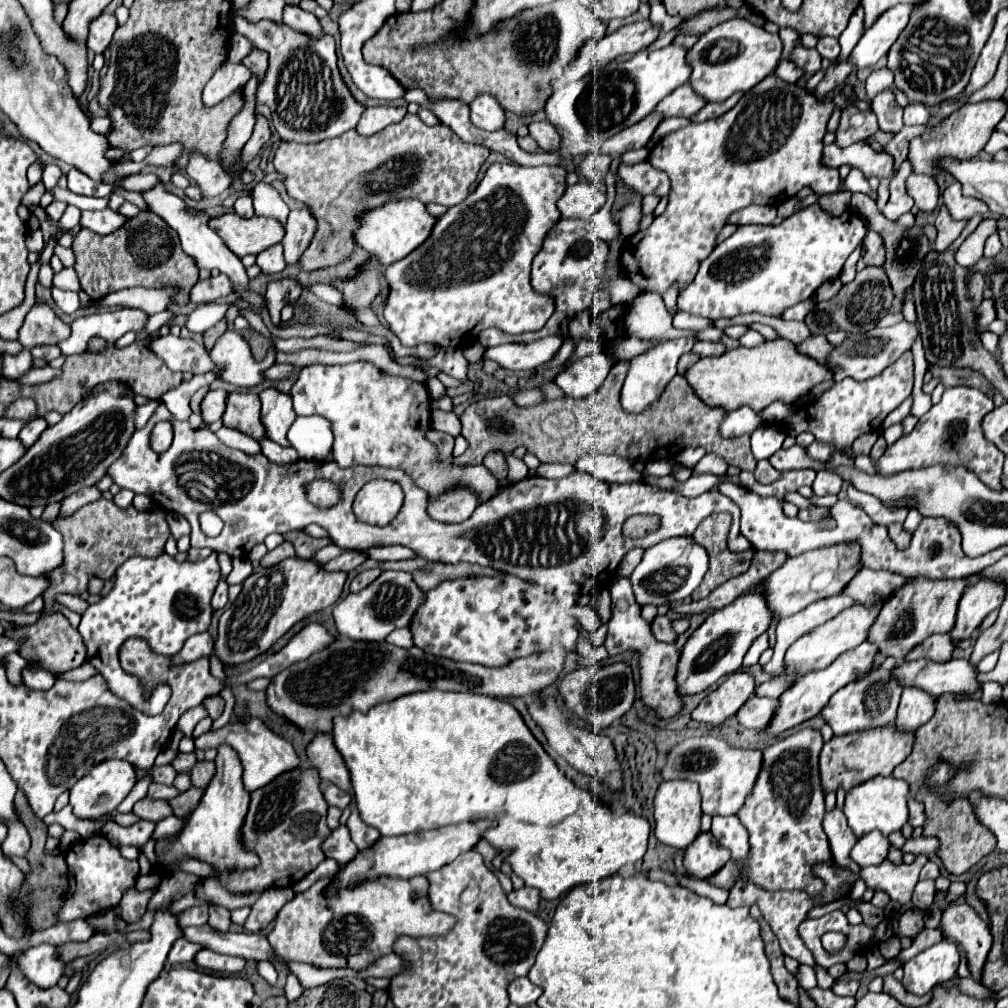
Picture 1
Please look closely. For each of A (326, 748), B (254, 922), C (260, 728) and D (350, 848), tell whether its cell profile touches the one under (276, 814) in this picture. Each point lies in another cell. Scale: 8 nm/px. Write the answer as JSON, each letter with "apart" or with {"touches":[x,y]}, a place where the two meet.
{"A":{"touches":[316,770]},"B":{"touches":[276,886]},"C":{"touches":[276,777]},"D":{"touches":[323,842]}}

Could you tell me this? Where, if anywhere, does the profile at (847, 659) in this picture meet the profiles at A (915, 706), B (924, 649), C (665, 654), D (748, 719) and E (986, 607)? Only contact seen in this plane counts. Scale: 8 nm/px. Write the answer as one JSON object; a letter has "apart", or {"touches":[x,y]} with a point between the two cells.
{"A":"apart","B":"apart","C":"apart","D":{"touches":[772,715]},"E":"apart"}

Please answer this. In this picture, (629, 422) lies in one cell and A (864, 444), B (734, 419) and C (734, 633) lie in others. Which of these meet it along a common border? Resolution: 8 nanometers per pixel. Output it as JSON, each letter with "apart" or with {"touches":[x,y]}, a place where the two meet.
{"A":"apart","B":{"touches":[726,437]},"C":"apart"}

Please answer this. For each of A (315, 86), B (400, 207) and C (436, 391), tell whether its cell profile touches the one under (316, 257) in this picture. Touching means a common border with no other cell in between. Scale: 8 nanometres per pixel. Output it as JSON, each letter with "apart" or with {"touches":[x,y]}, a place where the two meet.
{"A":{"touches":[319,141]},"B":{"touches":[380,205]},"C":"apart"}

